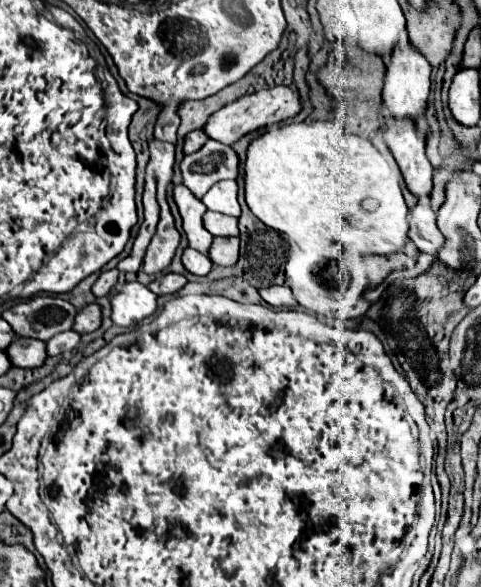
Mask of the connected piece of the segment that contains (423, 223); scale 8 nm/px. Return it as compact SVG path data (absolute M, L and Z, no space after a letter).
M419 201L409 217L409 239L417 245L421 253L437 255L437 251L443 247L443 233L439 231L435 223L437 215L433 213L431 205L425 201Z

